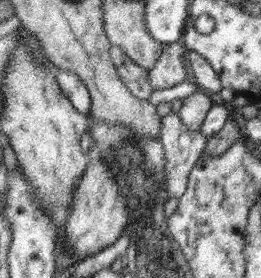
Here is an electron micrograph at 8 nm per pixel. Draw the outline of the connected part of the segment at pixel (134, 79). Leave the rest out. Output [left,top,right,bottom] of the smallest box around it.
[110,45,154,100]

